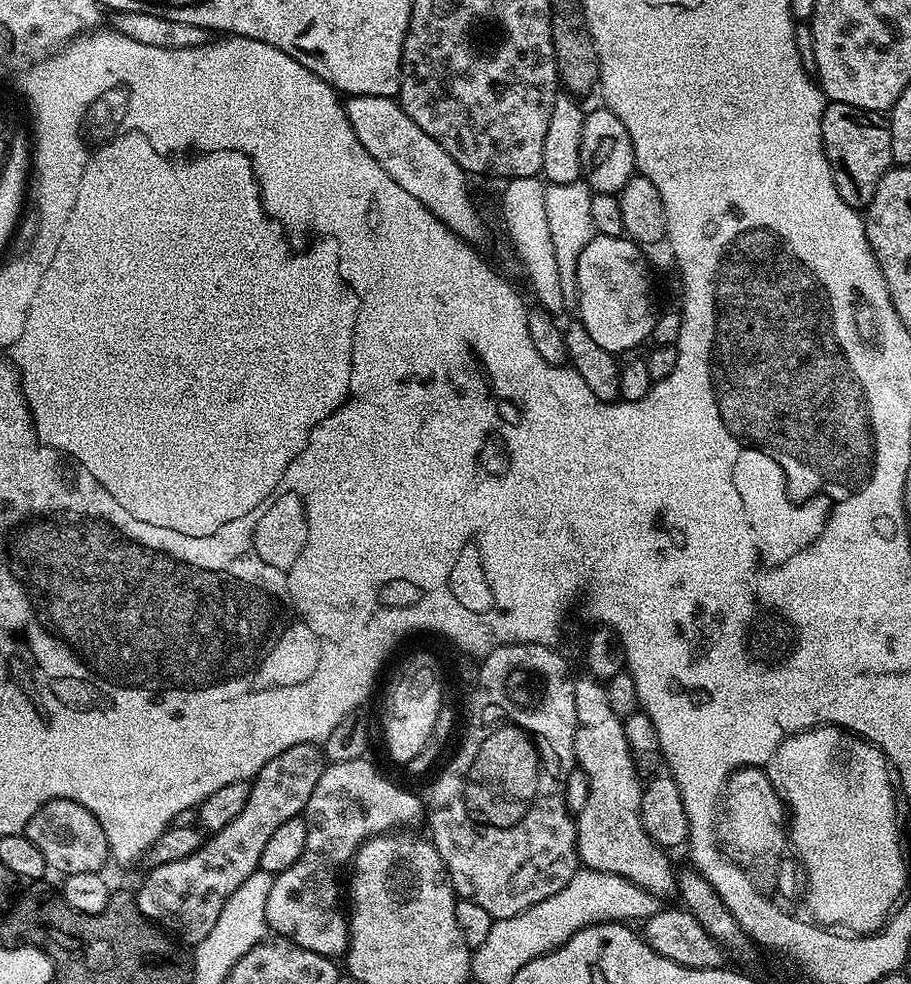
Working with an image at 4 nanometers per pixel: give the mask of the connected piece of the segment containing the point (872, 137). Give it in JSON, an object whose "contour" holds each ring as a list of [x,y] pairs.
{"contour":[[[825,103],[822,114],[822,142],[824,153],[830,162],[830,170],[834,178],[834,186],[838,194],[842,194],[842,202],[857,210],[867,209],[868,203],[874,198],[874,190],[878,190],[878,182],[893,167],[892,130],[889,121],[879,112],[867,112],[858,106]]]}

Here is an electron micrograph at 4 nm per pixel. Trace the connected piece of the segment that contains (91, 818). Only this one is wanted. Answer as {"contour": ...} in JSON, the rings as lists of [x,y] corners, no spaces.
{"contour":[[[54,799],[46,802],[36,811],[34,818],[24,827],[23,835],[40,847],[42,856],[46,858],[49,869],[54,873],[60,872],[64,876],[74,874],[86,874],[87,872],[100,872],[104,863],[109,863],[110,853],[108,839],[96,815],[86,806],[82,806],[73,800]]]}

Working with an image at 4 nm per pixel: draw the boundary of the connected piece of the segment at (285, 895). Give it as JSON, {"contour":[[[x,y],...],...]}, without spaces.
{"contour":[[[371,759],[351,760],[350,762],[329,763],[325,767],[322,778],[318,778],[318,786],[314,786],[314,794],[310,794],[310,802],[303,810],[306,822],[306,850],[290,870],[275,873],[270,886],[270,898],[266,898],[266,922],[269,929],[277,937],[294,942],[306,950],[314,950],[314,954],[322,954],[340,958],[348,950],[348,922],[346,900],[340,897],[340,875],[344,867],[351,865],[356,852],[368,840],[375,836],[383,836],[393,830],[400,830],[403,824],[412,824],[423,817],[425,805],[412,792],[399,788],[392,780],[387,780],[370,762]]]}

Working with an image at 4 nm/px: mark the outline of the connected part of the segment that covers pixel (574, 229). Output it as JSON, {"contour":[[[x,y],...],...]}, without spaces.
{"contour":[[[587,183],[548,184],[544,189],[547,225],[550,226],[551,241],[554,242],[555,261],[558,264],[559,283],[562,286],[562,302],[565,309],[576,310],[580,306],[578,294],[578,258],[592,237],[596,235],[594,222],[590,218],[592,189]]]}

